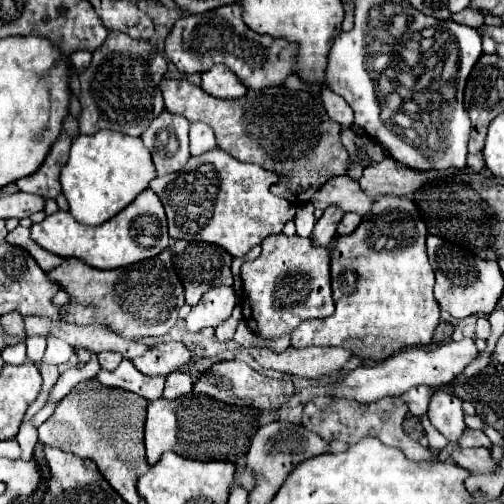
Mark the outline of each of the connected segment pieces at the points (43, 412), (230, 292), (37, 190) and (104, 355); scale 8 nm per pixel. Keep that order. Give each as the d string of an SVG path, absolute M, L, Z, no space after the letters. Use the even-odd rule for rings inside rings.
M47 402L44 407L39 410L33 417L32 423L38 428L39 425L43 424L53 413L57 406L57 403Z
M216 286L208 290L200 304L192 308L190 316L186 318L186 328L190 332L200 332L206 326L216 328L220 322L230 318L236 306L236 294L232 286Z
M62 132L60 138L56 140L56 144L52 146L50 154L46 156L44 164L40 166L40 170L36 174L32 174L32 176L20 178L16 182L16 186L22 192L38 194L38 196L44 196L44 198L56 198L62 192L62 186L58 182L58 174L60 174L62 166L66 164L70 144L72 144L72 140L68 138L66 132Z
M100 352L98 354L98 362L102 370L114 370L120 364L122 356L118 352Z

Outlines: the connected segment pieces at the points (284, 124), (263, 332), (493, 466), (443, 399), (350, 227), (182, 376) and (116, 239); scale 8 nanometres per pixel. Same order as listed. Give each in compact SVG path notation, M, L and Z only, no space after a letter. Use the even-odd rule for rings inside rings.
M168 78L160 82L160 90L164 94L166 110L172 114L184 116L188 122L208 124L216 134L216 142L220 150L228 152L232 158L240 162L258 164L270 172L276 172L280 180L270 188L272 194L288 200L296 208L302 204L308 204L310 198L322 188L322 184L326 184L326 178L346 174L350 158L348 158L346 148L340 142L342 126L330 120L320 100L314 98L310 92L304 92L304 90L292 92L284 86L274 86L266 90L248 90L242 98L236 98L236 100L220 100L220 98L206 94L202 88L186 80L168 80Z
M274 234L262 242L262 252L256 260L242 264L242 316L250 330L262 338L280 338L292 332L300 322L326 318L334 314L332 290L330 290L330 248L316 248L310 238Z
M456 448L452 452L454 464L470 470L470 474L494 474L498 470L498 462L492 460L488 448Z
M449 385L442 386L440 390L434 392L428 408L428 418L432 426L450 442L456 442L466 430L462 400L458 400L458 396L452 393Z
M346 212L346 214L342 216L342 222L338 224L338 234L350 234L350 232L354 232L360 220L362 220L360 214L356 214L356 212Z
M188 372L168 374L166 386L164 386L164 394L162 394L166 400L174 400L174 398L190 394L190 392L192 392L192 378L190 378Z
M150 188L138 194L138 198L132 204L128 204L122 212L118 212L114 218L100 226L84 226L76 222L70 212L60 210L48 216L44 222L34 224L30 228L30 236L40 248L62 258L80 258L84 264L90 264L98 270L124 268L154 258L158 252L170 246L162 202Z

